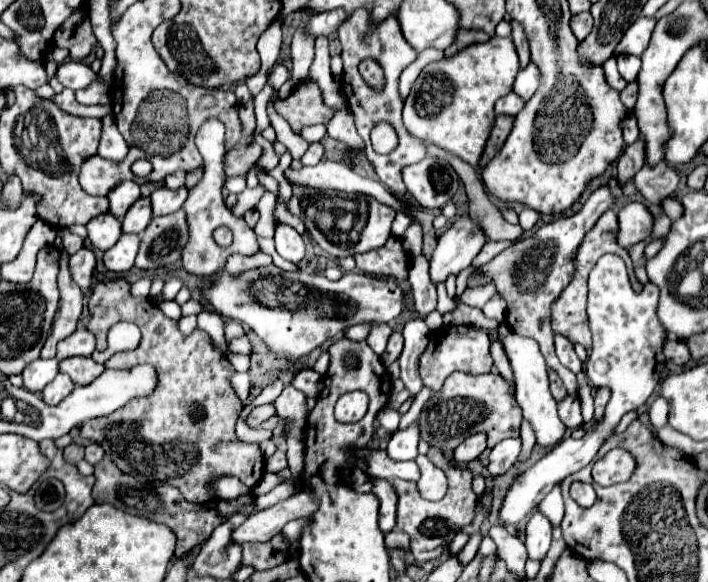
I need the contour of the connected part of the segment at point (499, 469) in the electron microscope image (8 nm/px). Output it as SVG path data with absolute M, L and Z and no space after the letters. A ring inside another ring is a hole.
M508 438L508 440L498 442L490 452L490 464L488 464L490 474L492 476L504 474L518 460L518 452L522 452L522 440L520 438Z

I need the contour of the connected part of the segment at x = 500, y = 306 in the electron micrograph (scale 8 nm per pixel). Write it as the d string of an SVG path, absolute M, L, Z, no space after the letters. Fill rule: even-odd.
M496 294L484 308L482 312L488 316L488 318L494 318L498 322L504 322L504 316L506 316L506 302Z

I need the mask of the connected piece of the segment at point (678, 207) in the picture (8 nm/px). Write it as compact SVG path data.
M668 198L662 202L662 210L668 214L668 218L674 222L678 220L678 216L682 216L682 204L678 198Z

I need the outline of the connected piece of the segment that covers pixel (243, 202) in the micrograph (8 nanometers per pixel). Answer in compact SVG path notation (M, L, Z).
M258 184L256 188L246 188L242 194L238 194L238 204L232 208L232 212L236 216L244 216L246 210L256 208L256 204L264 196L264 192L266 192L266 188L262 184Z

